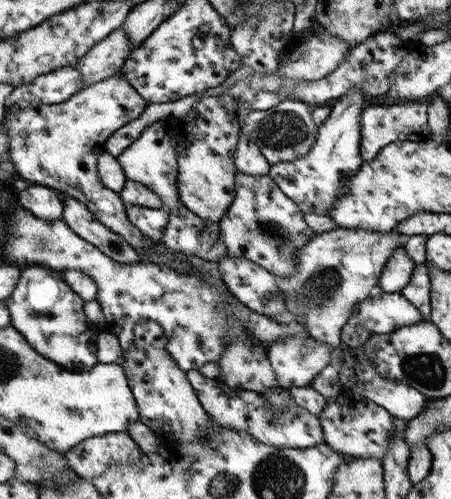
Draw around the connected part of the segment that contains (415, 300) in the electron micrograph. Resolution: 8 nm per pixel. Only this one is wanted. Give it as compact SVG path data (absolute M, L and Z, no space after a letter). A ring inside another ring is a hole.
M414 264L407 283L399 292L419 310L423 320L428 317L430 281L424 264Z

